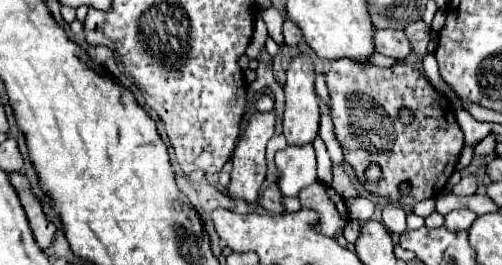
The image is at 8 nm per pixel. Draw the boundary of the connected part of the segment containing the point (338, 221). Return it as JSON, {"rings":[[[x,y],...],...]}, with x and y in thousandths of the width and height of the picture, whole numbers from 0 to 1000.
{"rings":[[[625,691],[622,706],[610,706],[594,736],[598,774],[610,789],[625,789],[633,804],[629,872],[673,902],[693,842],[693,789],[685,774],[685,751],[661,713],[645,706],[641,691]]]}

